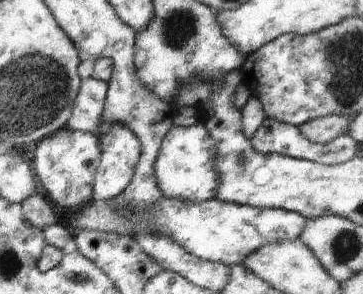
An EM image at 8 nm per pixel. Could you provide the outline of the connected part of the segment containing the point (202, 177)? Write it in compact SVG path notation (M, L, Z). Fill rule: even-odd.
M173 123L162 140L154 166L163 197L191 203L216 199L219 186L216 160L217 147L204 124L183 127Z

